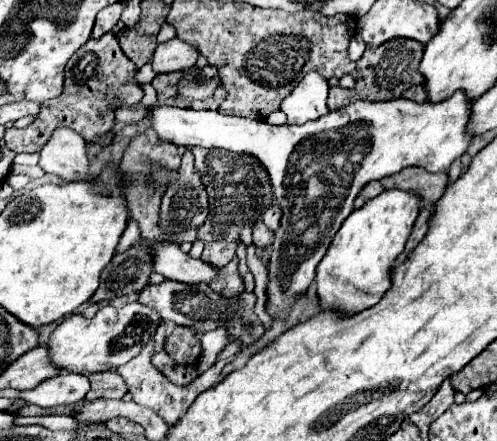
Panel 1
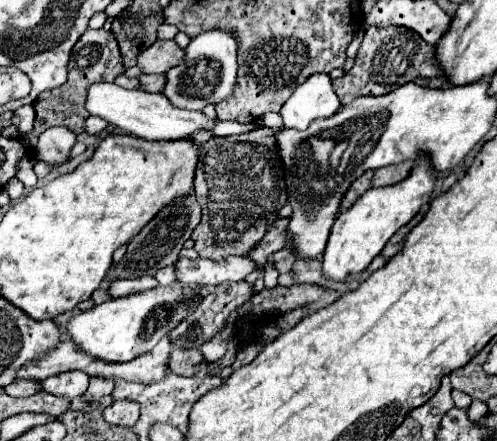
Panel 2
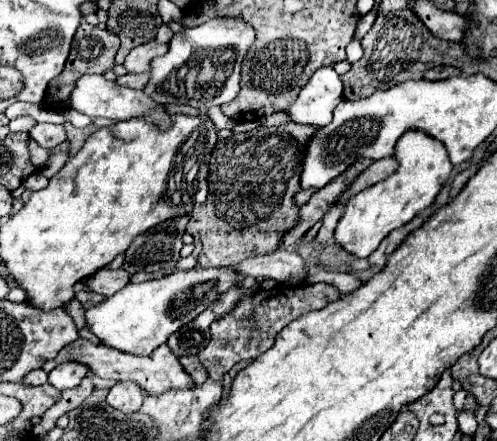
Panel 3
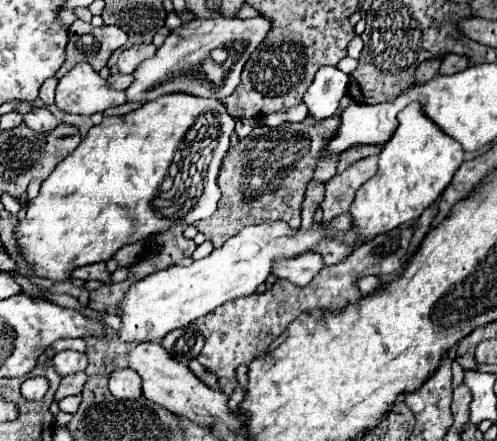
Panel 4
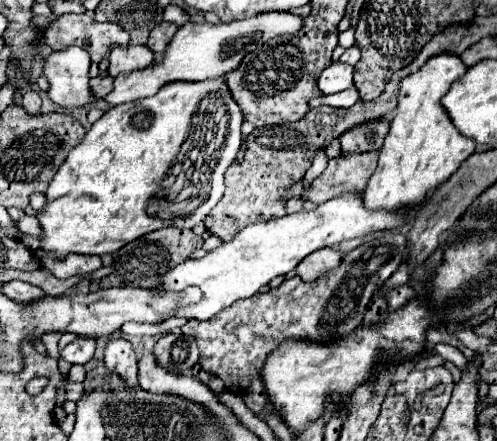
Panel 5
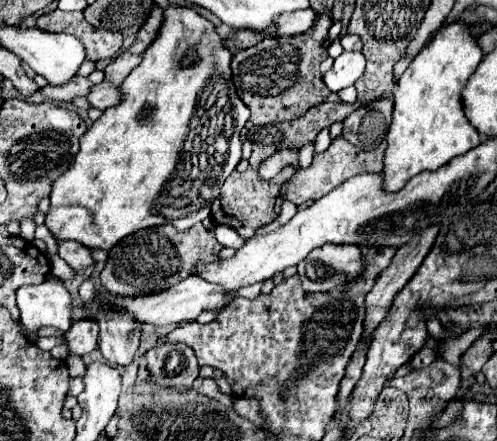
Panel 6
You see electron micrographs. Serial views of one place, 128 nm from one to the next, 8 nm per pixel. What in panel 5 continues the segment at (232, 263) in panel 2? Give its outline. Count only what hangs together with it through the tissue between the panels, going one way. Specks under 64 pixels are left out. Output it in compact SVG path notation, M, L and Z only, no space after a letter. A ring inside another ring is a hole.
M320 248L320 250L312 252L312 256L308 256L308 260L302 260L296 266L296 274L304 282L314 282L314 280L326 276L330 270L338 268L342 258L344 258L344 254L336 248Z

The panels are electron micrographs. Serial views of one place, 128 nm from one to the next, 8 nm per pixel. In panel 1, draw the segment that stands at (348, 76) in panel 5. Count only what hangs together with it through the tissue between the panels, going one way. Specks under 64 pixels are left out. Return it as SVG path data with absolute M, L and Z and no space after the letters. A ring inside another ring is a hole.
M310 72L300 80L300 84L292 90L288 98L284 98L280 110L288 116L288 124L306 124L308 120L320 118L328 114L328 82L316 74Z

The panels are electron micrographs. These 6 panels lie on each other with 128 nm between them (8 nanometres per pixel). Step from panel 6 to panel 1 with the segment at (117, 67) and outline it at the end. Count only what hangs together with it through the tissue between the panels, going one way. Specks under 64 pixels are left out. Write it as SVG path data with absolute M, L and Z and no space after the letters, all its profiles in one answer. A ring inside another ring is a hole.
M172 38L164 44L158 44L158 48L152 54L152 68L158 74L166 74L166 72L178 72L178 70L186 70L192 68L198 60L198 52L194 50L194 46L182 42L180 38Z

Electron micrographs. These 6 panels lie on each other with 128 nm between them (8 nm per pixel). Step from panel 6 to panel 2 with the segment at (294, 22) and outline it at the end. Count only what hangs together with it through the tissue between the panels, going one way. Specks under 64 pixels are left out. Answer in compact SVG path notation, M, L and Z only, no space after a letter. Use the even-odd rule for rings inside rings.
M210 28L194 36L186 48L186 60L176 64L166 72L166 84L162 94L176 106L184 110L202 110L208 104L218 104L232 96L236 88L238 72L238 36L236 32L226 32L220 28ZM212 66L212 70L208 68Z

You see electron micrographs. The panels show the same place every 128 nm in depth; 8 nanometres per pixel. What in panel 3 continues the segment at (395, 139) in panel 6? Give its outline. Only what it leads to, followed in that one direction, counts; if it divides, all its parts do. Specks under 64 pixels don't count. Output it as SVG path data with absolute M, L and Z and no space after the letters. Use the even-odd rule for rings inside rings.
M408 130L404 136L400 136L392 158L398 162L396 172L392 172L392 176L380 180L378 184L372 184L372 188L366 188L352 196L334 232L336 242L358 258L370 256L388 232L408 224L416 214L430 208L454 168L448 160L444 144L420 130Z

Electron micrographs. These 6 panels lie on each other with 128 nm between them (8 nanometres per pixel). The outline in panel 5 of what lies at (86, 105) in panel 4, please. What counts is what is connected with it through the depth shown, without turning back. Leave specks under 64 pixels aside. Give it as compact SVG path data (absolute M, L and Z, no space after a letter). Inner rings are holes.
M80 46L52 50L44 62L44 76L48 78L48 96L64 108L80 108L94 100L88 86L90 56Z

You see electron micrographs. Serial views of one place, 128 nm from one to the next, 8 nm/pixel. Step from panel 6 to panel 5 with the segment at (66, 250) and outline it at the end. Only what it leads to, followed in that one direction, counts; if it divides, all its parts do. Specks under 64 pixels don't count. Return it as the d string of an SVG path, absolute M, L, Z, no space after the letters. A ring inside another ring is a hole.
M66 256L58 264L46 264L46 268L56 276L56 278L70 278L74 274L90 274L102 266L98 256Z

